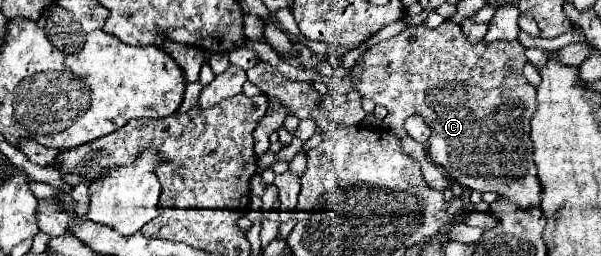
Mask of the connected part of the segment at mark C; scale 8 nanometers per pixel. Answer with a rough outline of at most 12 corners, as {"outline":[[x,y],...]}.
{"outline":[[410,26],[348,76],[458,184],[540,206],[518,40]]}

